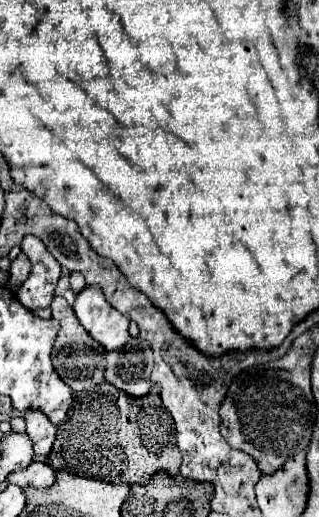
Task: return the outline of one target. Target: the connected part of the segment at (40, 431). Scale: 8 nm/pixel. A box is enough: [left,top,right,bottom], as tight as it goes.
[24,408,56,456]

